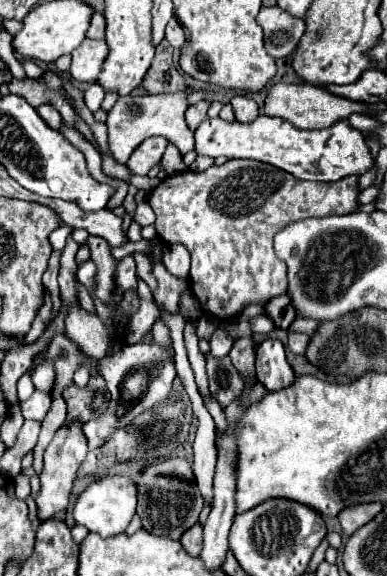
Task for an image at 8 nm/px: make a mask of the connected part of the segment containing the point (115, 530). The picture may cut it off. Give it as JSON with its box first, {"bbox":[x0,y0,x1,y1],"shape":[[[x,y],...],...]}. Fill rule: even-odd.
{"bbox":[74,475,138,537],"shape":[[[106,475],[94,481],[92,485],[88,485],[80,493],[78,503],[74,507],[74,519],[86,529],[100,533],[102,537],[110,537],[110,535],[118,535],[126,531],[132,517],[136,515],[136,505],[138,505],[136,483],[128,481],[128,477],[122,477],[122,475]]]}

